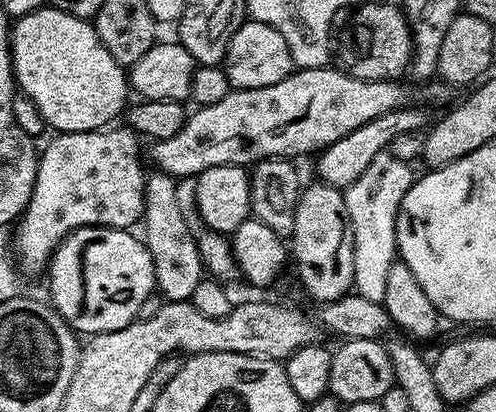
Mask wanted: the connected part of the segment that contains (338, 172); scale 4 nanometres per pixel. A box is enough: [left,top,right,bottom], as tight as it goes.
[317,104,427,188]

